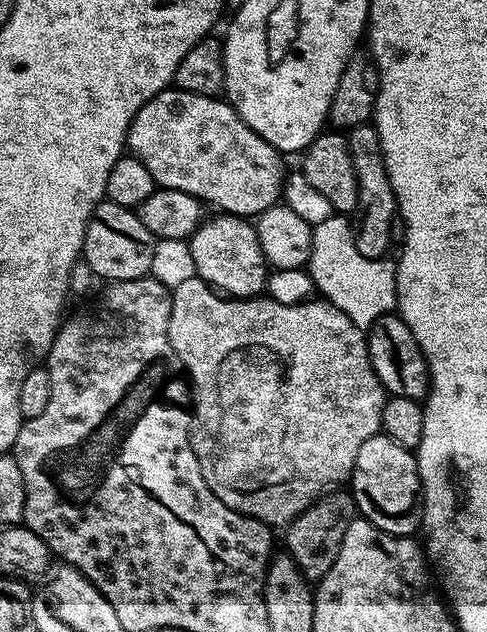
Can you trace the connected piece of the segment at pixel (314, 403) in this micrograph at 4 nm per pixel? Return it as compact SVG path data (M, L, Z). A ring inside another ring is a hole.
M196 277L183 282L178 287L172 288L171 294L173 296L173 304L171 305L169 336L174 349L207 347L207 351L215 353L217 351L215 343L207 343L209 337L215 337L217 341L221 341L221 343L229 345L231 349L235 349L237 353L241 353L241 399L237 395L237 399L233 401L237 405L229 405L227 407L227 417L241 417L241 441L239 441L239 437L237 437L237 441L231 441L229 445L227 445L227 441L209 441L209 445L223 445L223 447L217 447L215 451L209 453L209 455L217 455L215 461L201 466L202 469L207 469L205 480L213 481L209 487L215 493L215 497L219 497L219 501L223 501L230 509L237 511L240 515L250 515L253 519L259 519L262 523L270 525L276 525L276 523L288 525L295 516L303 513L303 509L307 509L330 489L344 484L341 482L344 479L346 482L352 476L355 457L359 457L359 449L363 449L363 441L367 441L372 435L376 435L381 431L381 418L383 417L383 405L387 398L387 392L385 386L379 381L379 377L369 360L369 341L366 332L362 328L355 326L351 321L351 317L347 317L347 313L335 309L320 297L307 299L305 302L296 303L295 305L279 305L279 301L268 297L234 299L218 293L208 283ZM213 467L215 469L217 467L235 467L233 469L235 471L235 477L233 477L235 485L217 485L215 479L211 479L211 477L217 477Z

